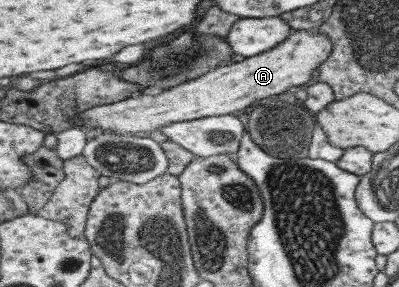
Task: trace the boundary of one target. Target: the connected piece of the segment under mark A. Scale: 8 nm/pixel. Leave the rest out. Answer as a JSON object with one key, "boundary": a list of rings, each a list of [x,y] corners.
{"boundary":[[[309,30],[293,31],[286,40],[270,50],[244,58],[240,62],[220,65],[206,74],[165,89],[156,96],[141,94],[112,104],[103,104],[77,114],[80,128],[98,128],[100,132],[114,134],[141,134],[160,130],[161,126],[196,120],[204,116],[236,114],[255,100],[274,100],[291,86],[300,86],[311,78],[312,72],[328,56],[331,44],[325,34]]]}

